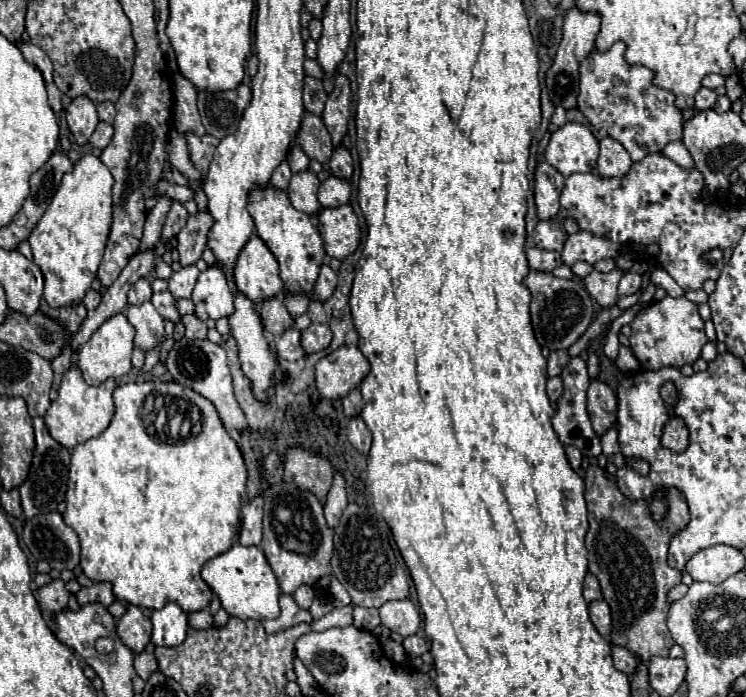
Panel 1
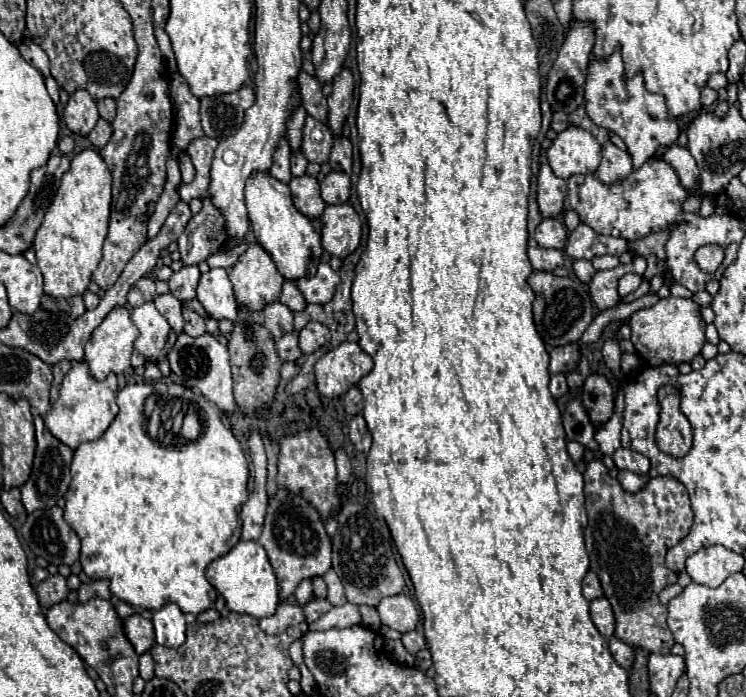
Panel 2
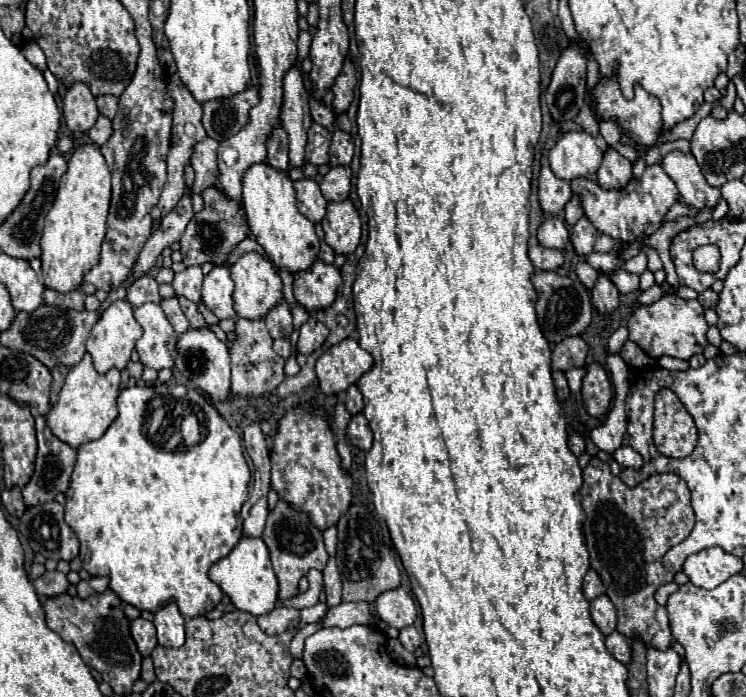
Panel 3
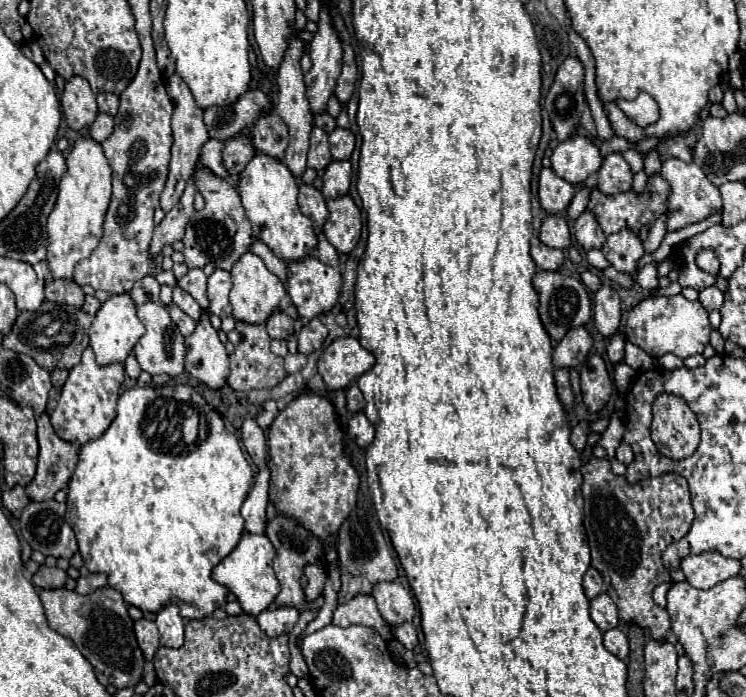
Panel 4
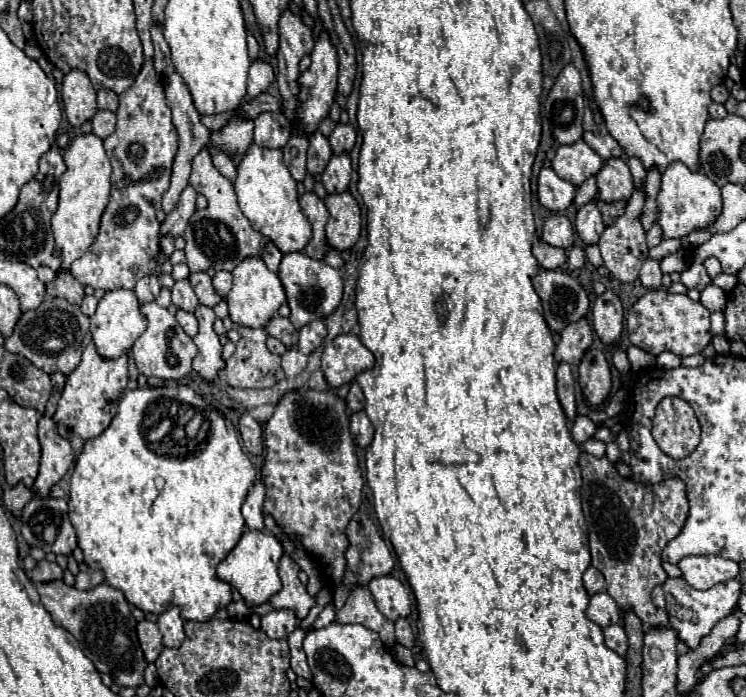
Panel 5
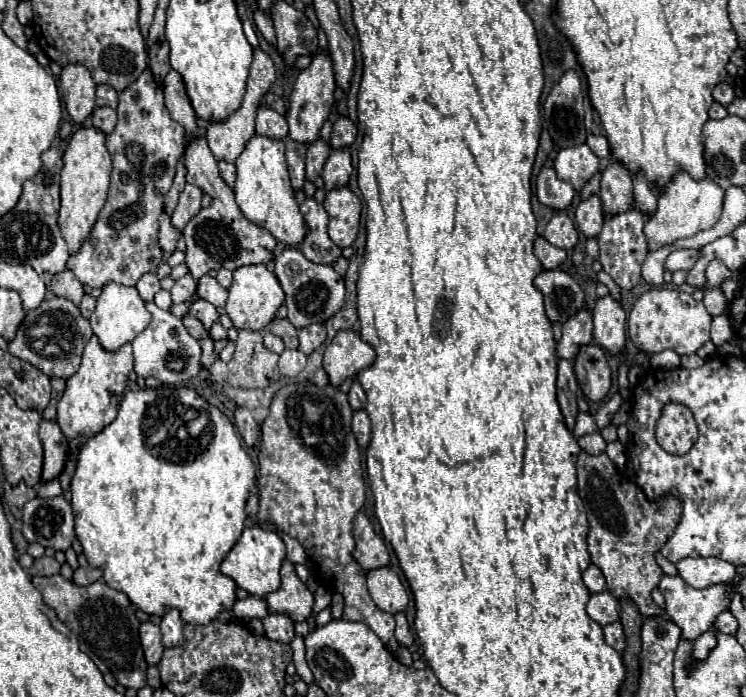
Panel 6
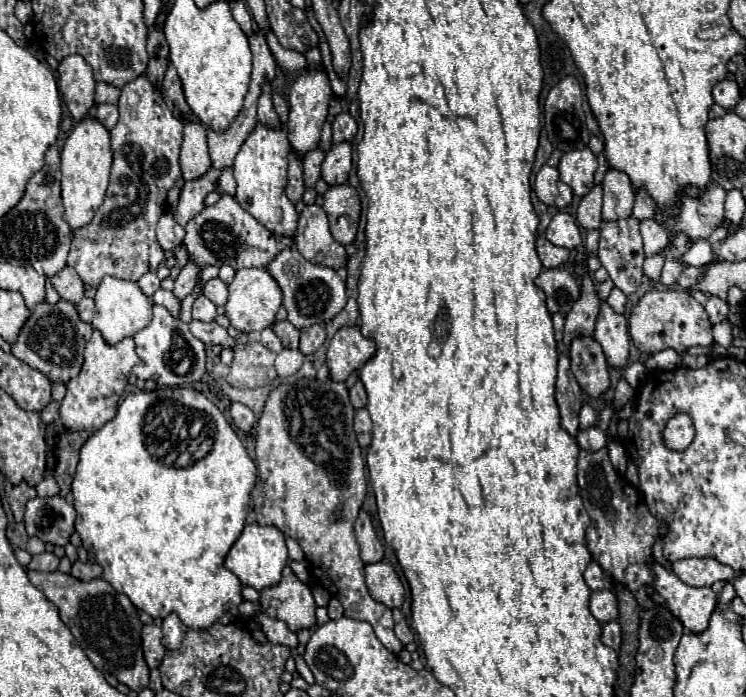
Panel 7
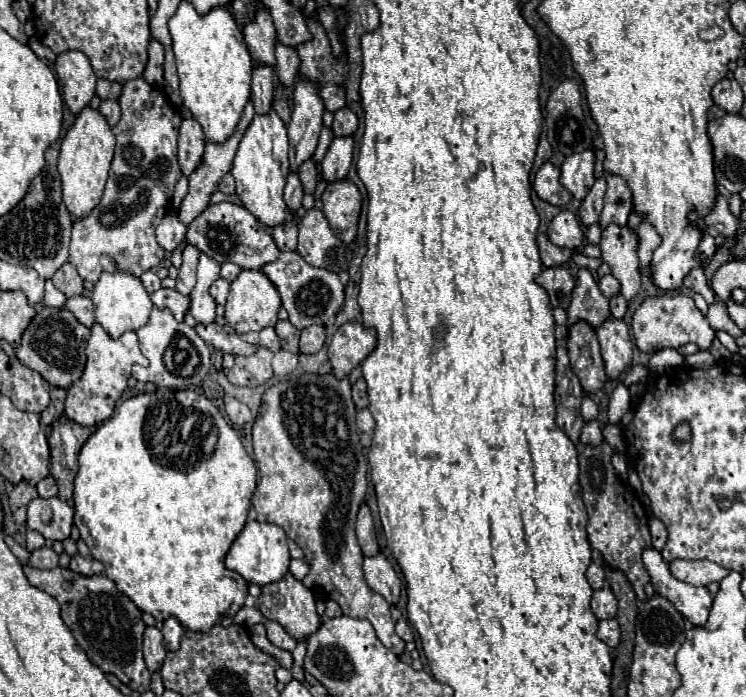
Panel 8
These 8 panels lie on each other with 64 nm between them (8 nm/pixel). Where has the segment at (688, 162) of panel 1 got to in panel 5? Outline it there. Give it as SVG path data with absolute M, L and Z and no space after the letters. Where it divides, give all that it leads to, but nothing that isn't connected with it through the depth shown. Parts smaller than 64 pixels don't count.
M672 162L662 172L662 188L658 194L658 224L662 226L664 238L682 238L696 228L704 228L708 222L714 222L722 212L720 188L702 172L690 170L682 162Z

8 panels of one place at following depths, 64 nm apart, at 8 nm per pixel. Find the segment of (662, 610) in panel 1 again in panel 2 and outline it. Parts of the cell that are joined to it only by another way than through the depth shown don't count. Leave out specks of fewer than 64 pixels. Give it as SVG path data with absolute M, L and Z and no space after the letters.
M592 460L586 466L584 472L584 494L586 494L586 512L588 512L588 526L584 530L586 538L586 550L590 556L590 570L596 572L596 576L602 582L604 596L612 604L614 616L616 616L616 628L614 636L618 640L624 640L632 648L642 648L648 654L670 654L670 642L674 646L674 638L666 626L666 606L660 602L660 592L670 584L678 582L678 574L666 568L664 556L666 552L680 542L690 526L692 526L692 510L686 488L674 480L674 478L652 478L646 486L646 490L640 490L636 494L624 492L620 482L616 478L610 478L608 468L602 460Z

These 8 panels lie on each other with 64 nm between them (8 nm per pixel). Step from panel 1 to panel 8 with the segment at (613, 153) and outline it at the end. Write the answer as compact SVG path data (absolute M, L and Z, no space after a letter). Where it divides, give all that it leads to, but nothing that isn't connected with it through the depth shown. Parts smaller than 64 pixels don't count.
M606 174L606 196L604 196L604 210L600 216L600 226L606 228L608 224L618 224L624 226L628 220L628 214L632 212L632 192L622 176L616 174Z

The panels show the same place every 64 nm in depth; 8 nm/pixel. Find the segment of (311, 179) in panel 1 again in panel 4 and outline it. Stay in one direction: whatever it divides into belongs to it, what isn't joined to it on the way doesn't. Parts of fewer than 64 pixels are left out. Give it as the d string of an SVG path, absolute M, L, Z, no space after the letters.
M300 184L300 194L298 194L298 206L302 210L304 216L308 216L314 222L316 232L322 230L322 224L328 216L326 210L326 200L322 196L322 192L312 186L312 184Z

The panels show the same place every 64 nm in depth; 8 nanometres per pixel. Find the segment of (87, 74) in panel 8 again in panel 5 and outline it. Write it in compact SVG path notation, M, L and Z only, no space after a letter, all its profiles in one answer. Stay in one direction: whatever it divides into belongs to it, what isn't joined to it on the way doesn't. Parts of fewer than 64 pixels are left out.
M72 70L64 76L62 104L64 104L64 112L68 116L70 126L74 126L74 128L92 120L92 116L98 112L96 90L92 88L92 84L84 72Z

